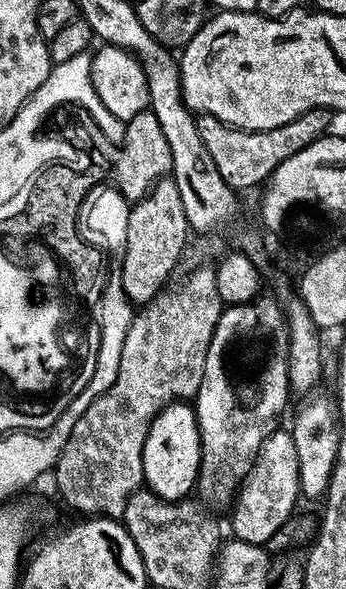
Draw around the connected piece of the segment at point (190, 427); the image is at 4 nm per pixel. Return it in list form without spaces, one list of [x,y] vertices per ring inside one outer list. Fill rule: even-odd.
[[[185,401],[165,406],[152,420],[148,440],[144,440],[145,485],[164,502],[181,502],[193,486],[200,482],[202,468],[202,433],[198,431],[198,415]]]

